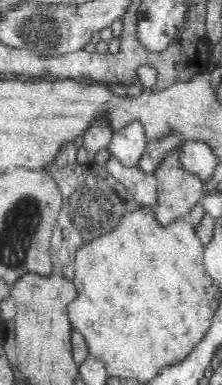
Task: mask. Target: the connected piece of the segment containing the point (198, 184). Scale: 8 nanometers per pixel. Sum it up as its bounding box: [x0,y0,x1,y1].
[153,147,202,224]

